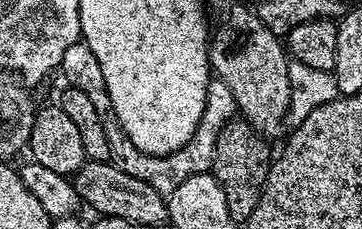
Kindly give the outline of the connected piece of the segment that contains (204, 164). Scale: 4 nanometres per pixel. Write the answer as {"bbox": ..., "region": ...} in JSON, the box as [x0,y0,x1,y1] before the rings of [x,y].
{"bbox":[58,41,238,197],"region":[[[83,41],[70,45],[70,49],[62,53],[58,71],[59,74],[64,74],[63,82],[67,86],[82,89],[82,93],[90,97],[94,109],[98,109],[98,117],[102,117],[102,129],[106,129],[106,141],[110,141],[111,163],[130,173],[130,177],[138,177],[138,181],[146,181],[146,185],[154,185],[154,189],[158,189],[166,197],[171,191],[178,189],[182,181],[211,172],[218,145],[218,133],[222,133],[225,125],[233,122],[238,115],[234,93],[230,93],[230,89],[221,79],[213,78],[208,85],[202,121],[198,121],[198,127],[194,129],[194,135],[186,141],[186,145],[182,145],[182,149],[169,155],[147,155],[142,153],[134,145],[134,141],[130,141],[130,137],[126,137],[126,133],[120,128],[120,122],[112,112],[110,97],[106,93],[106,81],[102,81],[102,65],[98,65],[98,57],[90,53],[90,49]]]}

